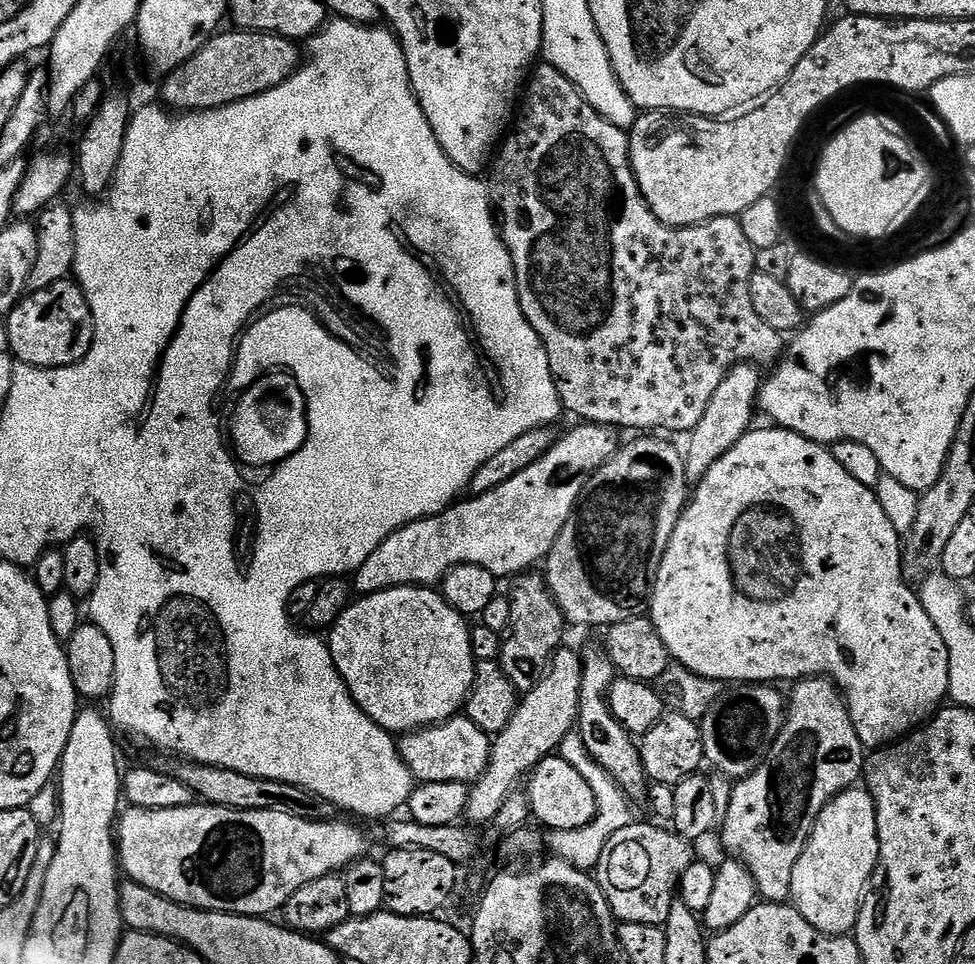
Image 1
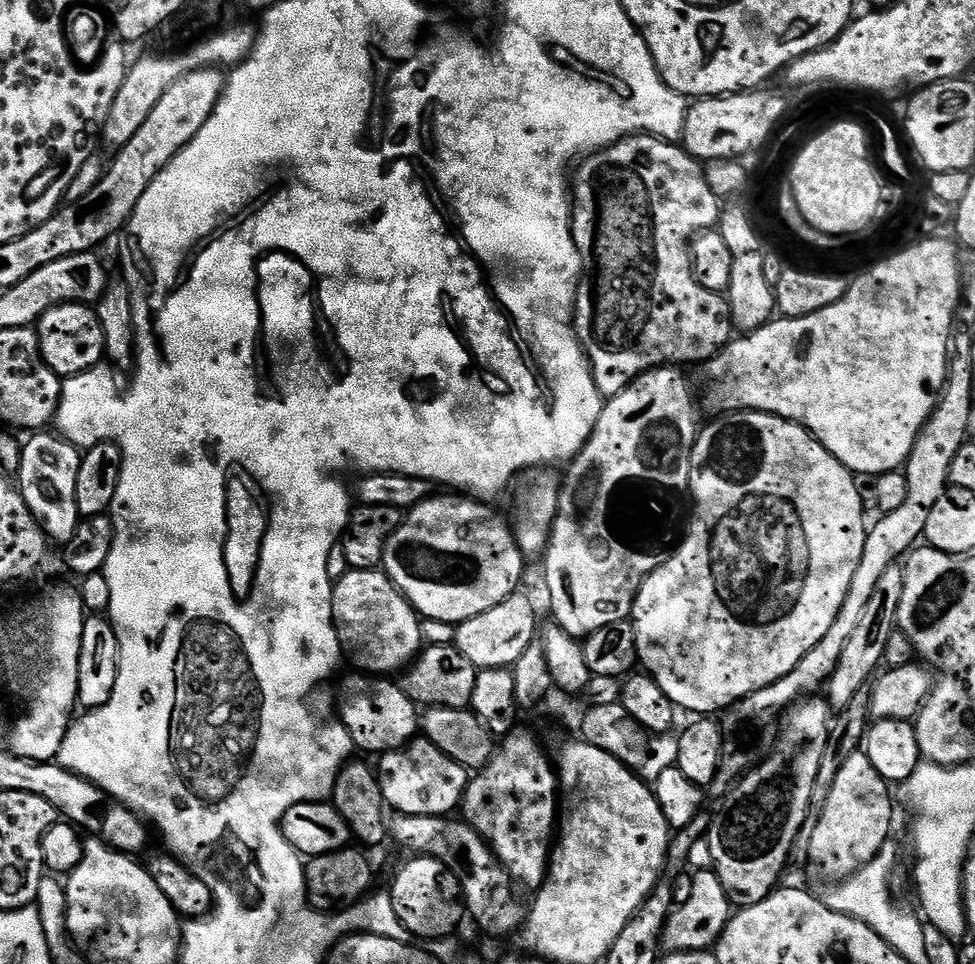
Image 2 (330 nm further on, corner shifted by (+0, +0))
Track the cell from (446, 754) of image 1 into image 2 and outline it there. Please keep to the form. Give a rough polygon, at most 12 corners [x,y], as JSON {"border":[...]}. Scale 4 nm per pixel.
{"border":[[348,676],[338,715],[353,745],[383,754],[422,728],[392,678]]}

